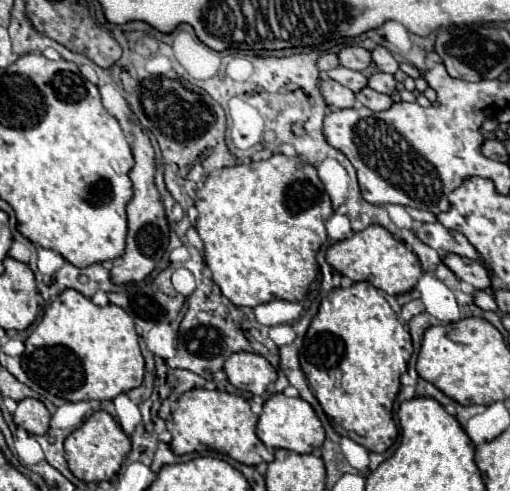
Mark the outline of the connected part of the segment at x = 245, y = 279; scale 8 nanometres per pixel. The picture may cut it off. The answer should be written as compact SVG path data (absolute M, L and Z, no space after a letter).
M272 154L268 160L250 166L232 166L210 174L196 190L198 220L196 230L204 242L204 258L212 270L212 280L234 306L254 308L274 298L300 302L316 278L316 252L328 243L326 220L334 214L330 198L308 162Z

